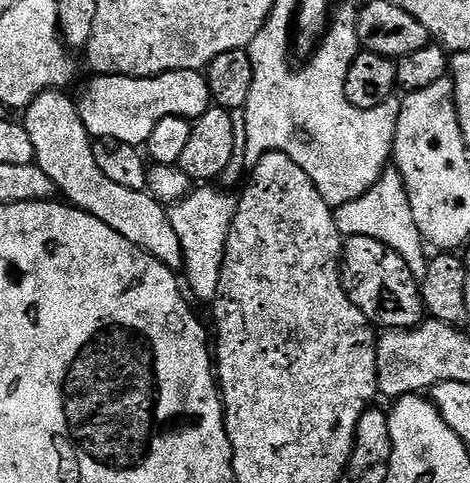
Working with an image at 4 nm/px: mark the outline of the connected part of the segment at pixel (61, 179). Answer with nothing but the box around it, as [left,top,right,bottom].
[23,90,185,270]

